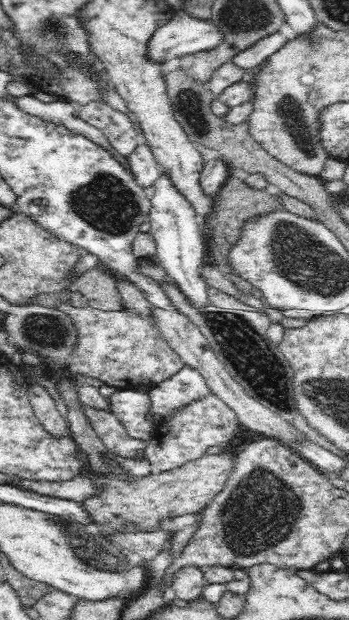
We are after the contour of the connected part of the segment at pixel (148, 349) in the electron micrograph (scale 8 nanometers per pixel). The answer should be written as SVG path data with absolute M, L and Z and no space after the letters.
M69 303L58 308L72 319L78 332L78 343L70 358L70 370L98 378L118 389L154 385L170 379L186 364L162 337L157 326L129 309L102 311L91 306L73 308Z

